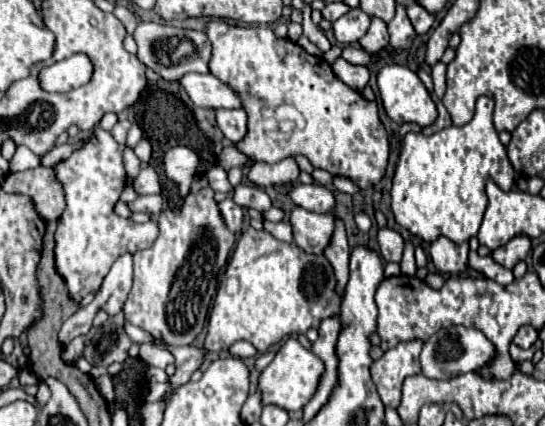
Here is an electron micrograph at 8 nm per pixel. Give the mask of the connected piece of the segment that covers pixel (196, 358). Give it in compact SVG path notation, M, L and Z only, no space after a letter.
M155 342L159 348L167 348L173 352L175 356L175 374L171 376L171 390L179 388L181 384L189 382L191 374L195 370L201 368L205 356L207 356L207 350L205 348L199 348L199 346L165 346L163 342Z

